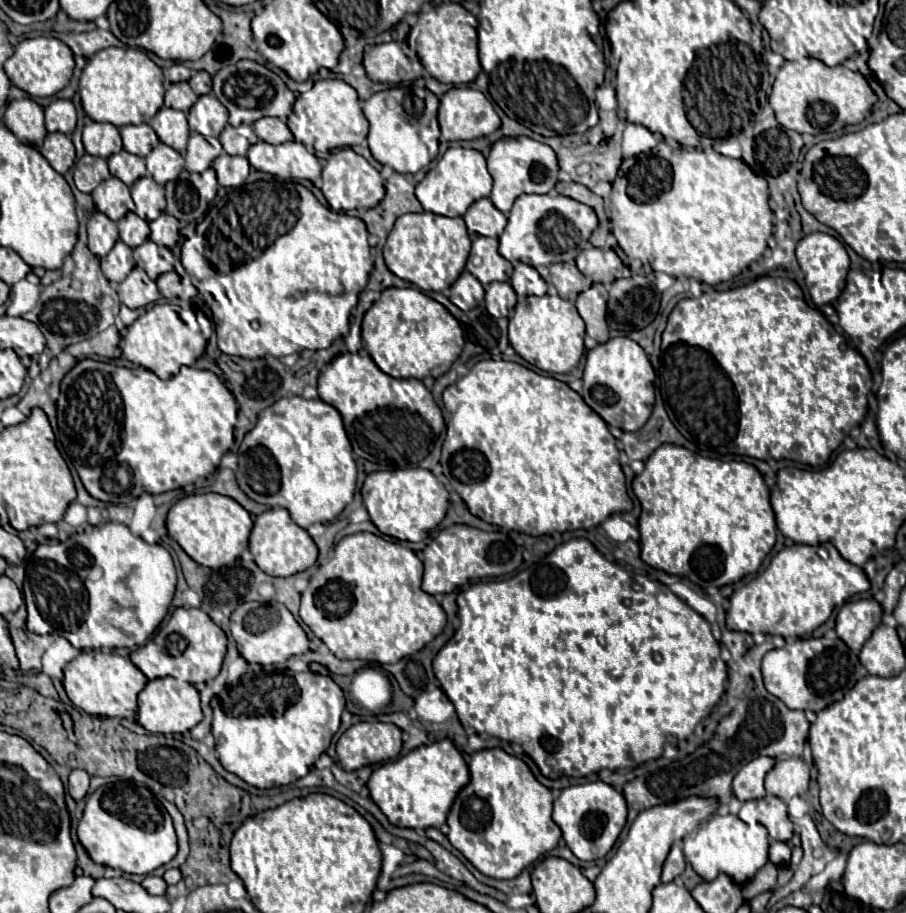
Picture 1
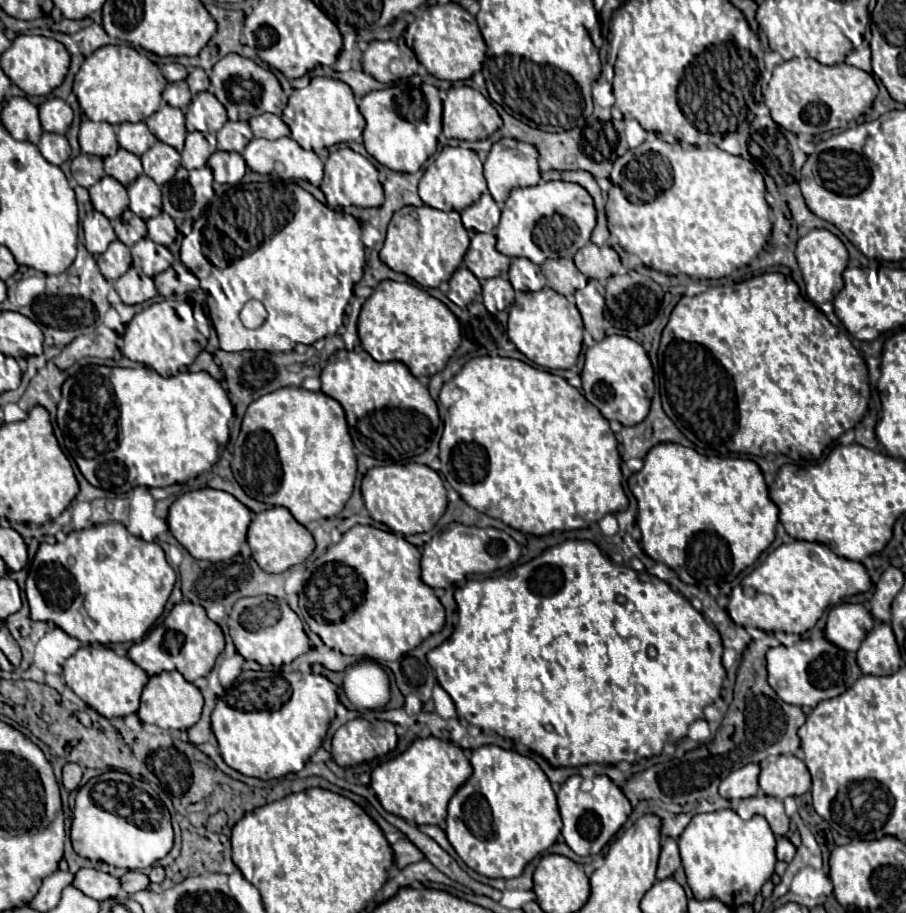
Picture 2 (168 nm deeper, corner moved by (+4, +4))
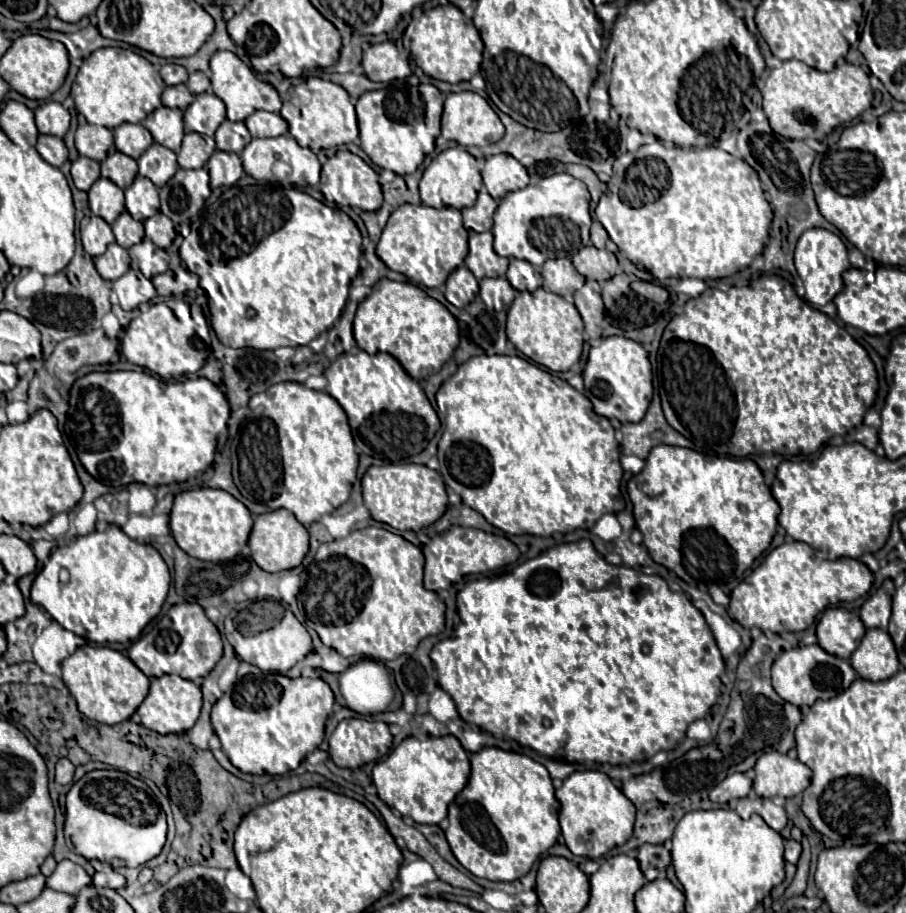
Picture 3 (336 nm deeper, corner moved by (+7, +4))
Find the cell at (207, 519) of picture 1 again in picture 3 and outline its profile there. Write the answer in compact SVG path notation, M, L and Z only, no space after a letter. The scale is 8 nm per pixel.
M194 489L176 495L170 513L170 529L178 547L200 561L228 561L248 543L252 531L252 513L244 503L220 489Z

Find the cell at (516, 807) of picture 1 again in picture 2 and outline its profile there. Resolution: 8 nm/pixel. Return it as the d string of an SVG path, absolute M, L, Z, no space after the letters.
M483 745L473 749L471 755L473 775L459 787L459 791L449 801L449 815L445 819L445 833L457 855L465 861L469 869L481 873L485 877L519 877L525 865L547 847L551 847L561 833L561 815L557 809L555 793L551 789L549 779L539 769L539 765L519 755L517 751L505 751L497 745Z

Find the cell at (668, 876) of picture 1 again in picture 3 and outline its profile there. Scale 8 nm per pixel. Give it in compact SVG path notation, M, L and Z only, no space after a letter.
M644 843L636 849L636 859L640 863L646 881L654 881L670 865L670 851L666 845Z

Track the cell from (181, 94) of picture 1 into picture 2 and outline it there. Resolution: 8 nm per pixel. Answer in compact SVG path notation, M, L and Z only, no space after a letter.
M177 81L177 83L169 83L163 91L163 101L169 103L171 107L179 107L179 109L187 109L187 105L191 103L191 91L187 87L185 81Z

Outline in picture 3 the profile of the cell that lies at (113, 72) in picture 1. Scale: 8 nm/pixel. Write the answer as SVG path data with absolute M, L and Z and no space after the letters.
M104 47L100 51L94 51L80 67L72 85L72 99L76 103L76 109L86 117L88 123L114 129L122 123L144 121L156 107L162 105L160 95L164 87L166 85L158 68L150 61L130 49Z

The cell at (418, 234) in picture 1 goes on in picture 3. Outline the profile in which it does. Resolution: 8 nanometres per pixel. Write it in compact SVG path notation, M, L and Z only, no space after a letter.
M402 205L398 207L376 245L376 255L392 269L406 275L410 281L424 287L442 287L448 275L464 263L468 255L468 231L462 225L458 209L432 209L424 205Z

